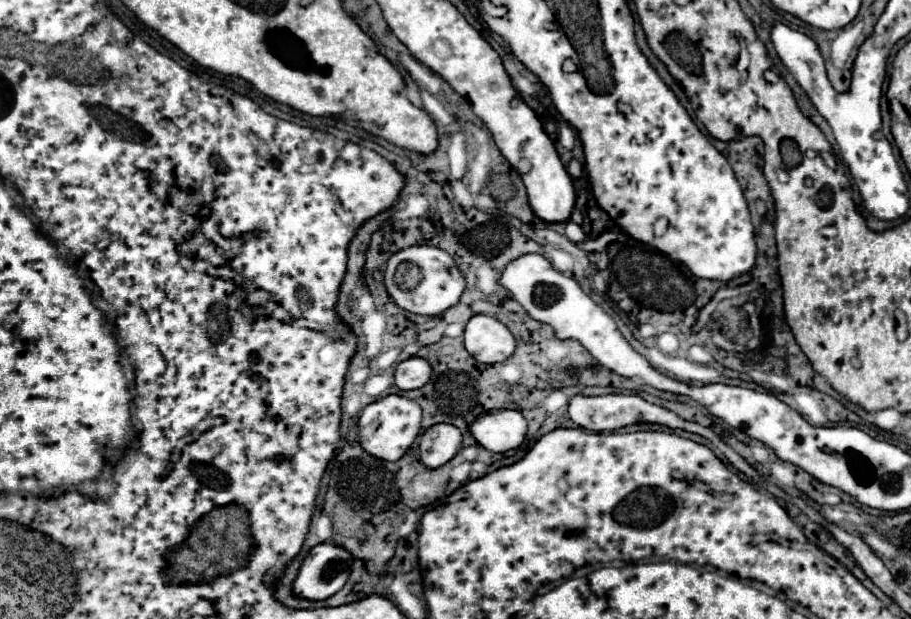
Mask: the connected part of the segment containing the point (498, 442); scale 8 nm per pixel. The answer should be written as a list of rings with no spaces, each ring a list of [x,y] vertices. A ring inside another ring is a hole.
[[[515,409],[487,411],[471,425],[473,439],[493,453],[505,453],[523,443],[527,433],[525,417]]]

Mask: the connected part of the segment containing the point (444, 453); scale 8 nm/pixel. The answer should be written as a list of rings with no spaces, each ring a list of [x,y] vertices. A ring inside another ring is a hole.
[[[437,423],[435,427],[429,427],[419,441],[419,453],[423,465],[429,469],[445,465],[459,451],[459,443],[461,433],[457,427],[451,427],[449,423]]]

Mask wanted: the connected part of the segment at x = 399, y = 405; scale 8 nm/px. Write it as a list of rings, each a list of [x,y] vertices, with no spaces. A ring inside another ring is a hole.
[[[389,395],[367,405],[359,415],[357,425],[359,425],[359,443],[369,455],[375,455],[377,459],[383,461],[397,461],[403,457],[403,453],[411,447],[411,443],[419,435],[421,407],[413,399]]]

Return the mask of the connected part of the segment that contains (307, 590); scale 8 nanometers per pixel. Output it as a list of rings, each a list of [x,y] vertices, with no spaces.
[[[321,543],[309,551],[293,581],[293,595],[309,601],[325,601],[335,595],[349,577],[351,555],[333,543]]]

